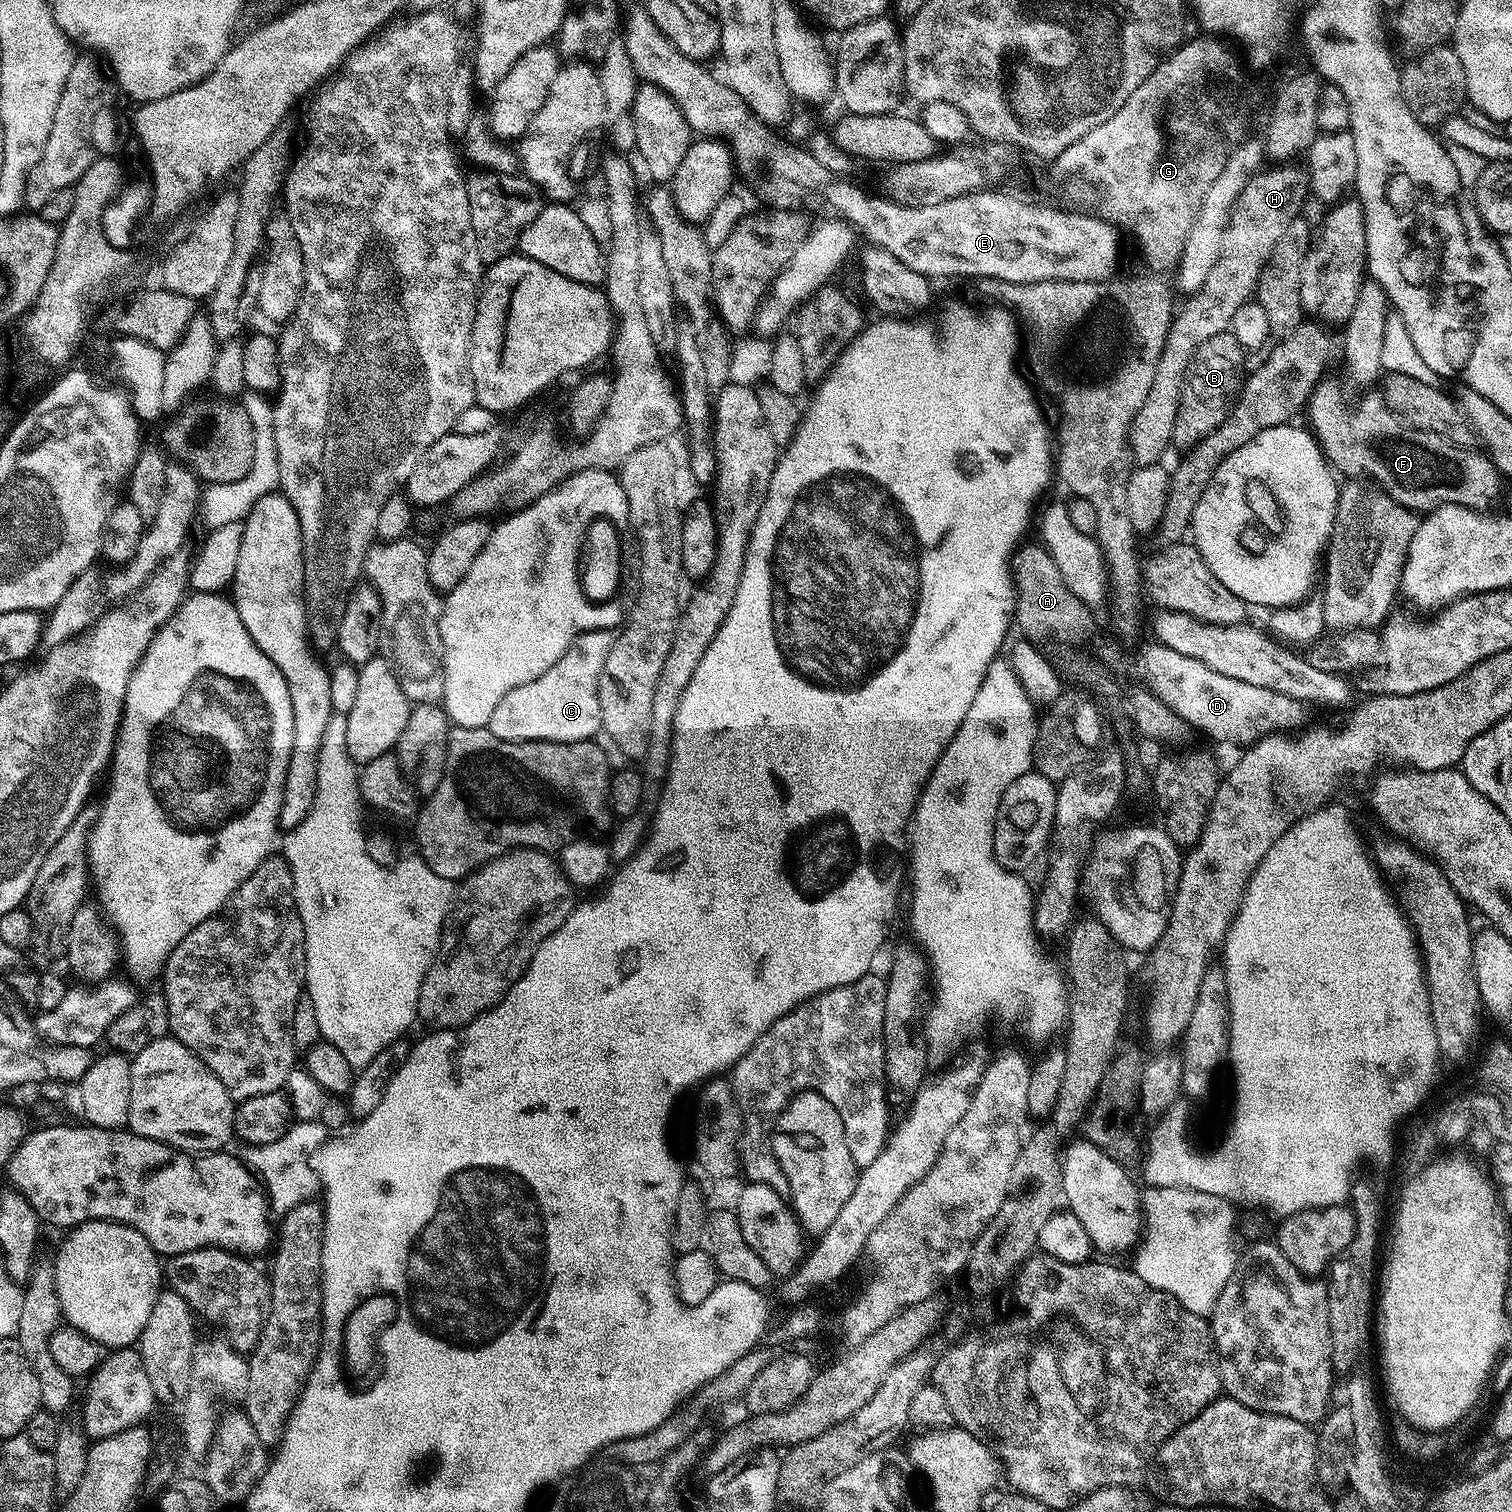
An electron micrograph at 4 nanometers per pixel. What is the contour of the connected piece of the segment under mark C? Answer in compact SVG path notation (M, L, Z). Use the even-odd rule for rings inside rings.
M608 630L582 632L572 645L534 682L518 686L494 706L490 722L486 725L494 738L510 742L519 740L549 740L569 744L575 740L591 740L601 731L598 682L606 666L606 654L614 639Z

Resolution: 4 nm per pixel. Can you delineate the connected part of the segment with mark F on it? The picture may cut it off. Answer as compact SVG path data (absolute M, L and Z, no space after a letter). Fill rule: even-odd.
M1321 379L1313 389L1306 413L1324 459L1341 477L1360 478L1365 472L1367 479L1392 497L1394 503L1417 514L1427 514L1447 504L1491 509L1492 500L1500 496L1502 477L1483 451L1459 448L1438 434L1417 428L1413 432L1396 432L1392 417L1397 414L1384 400L1383 391L1359 396L1342 381L1328 379Z

